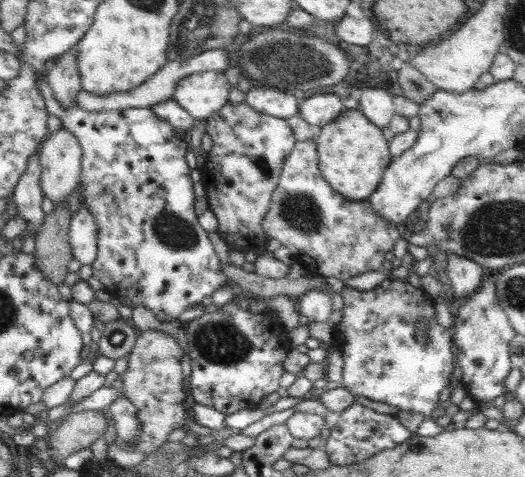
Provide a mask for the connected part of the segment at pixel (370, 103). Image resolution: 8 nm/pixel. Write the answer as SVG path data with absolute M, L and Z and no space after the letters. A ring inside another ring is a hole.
M365 87L361 89L359 110L378 128L386 128L395 114L393 97L382 87Z

